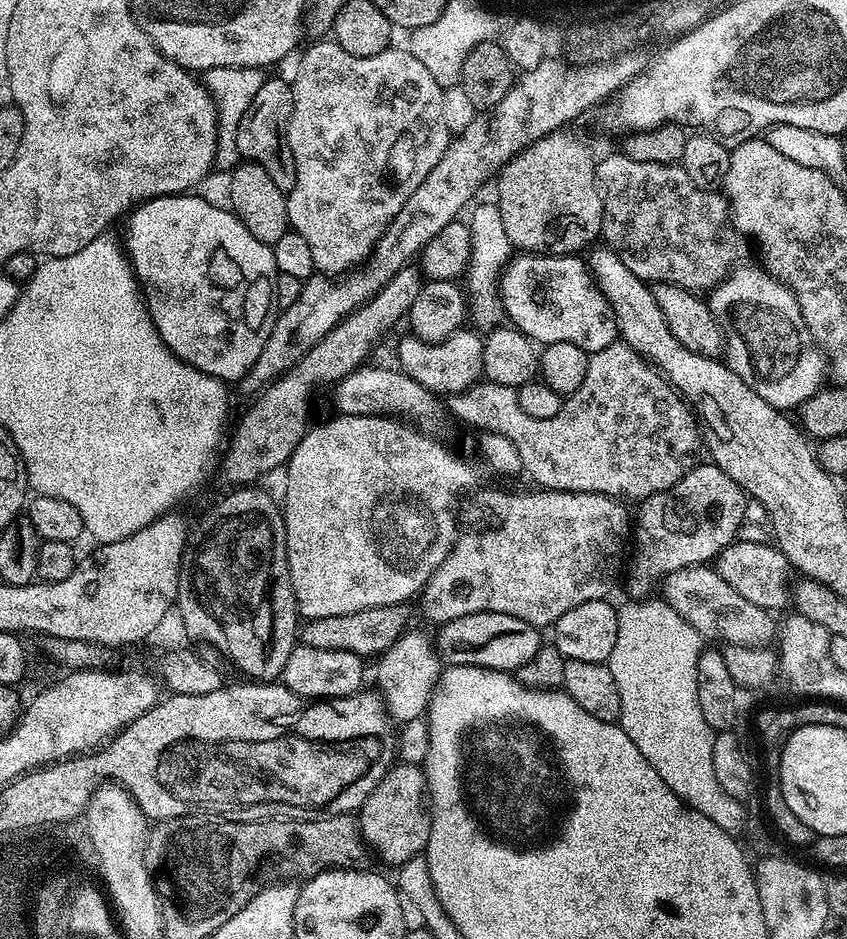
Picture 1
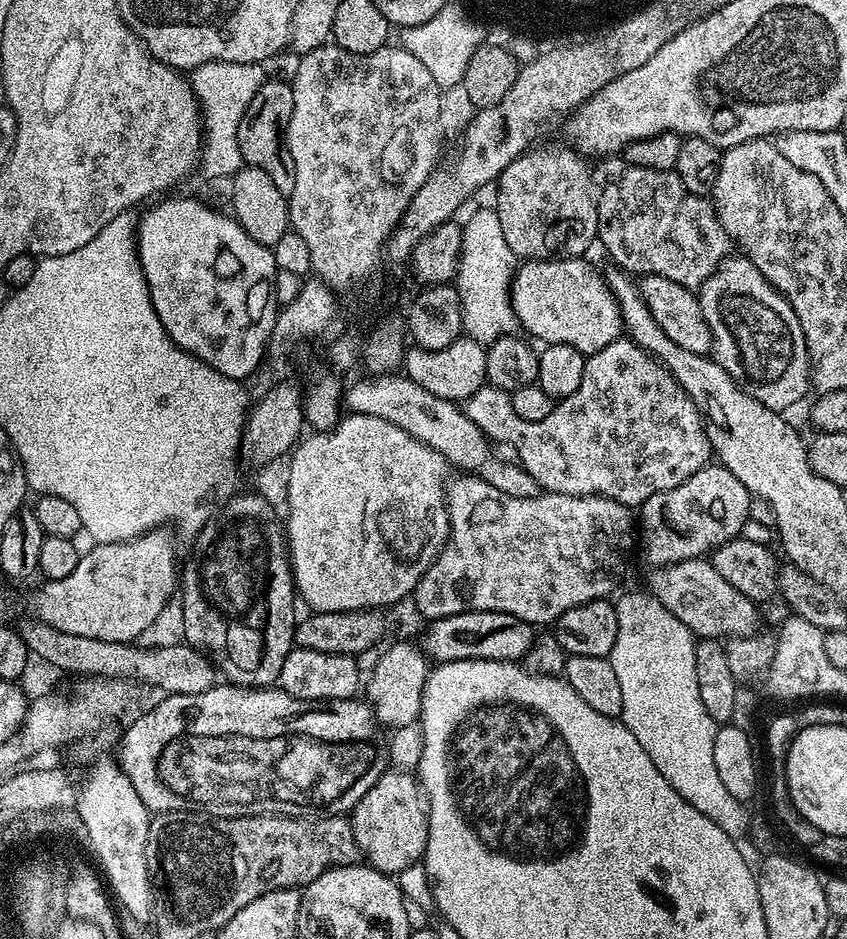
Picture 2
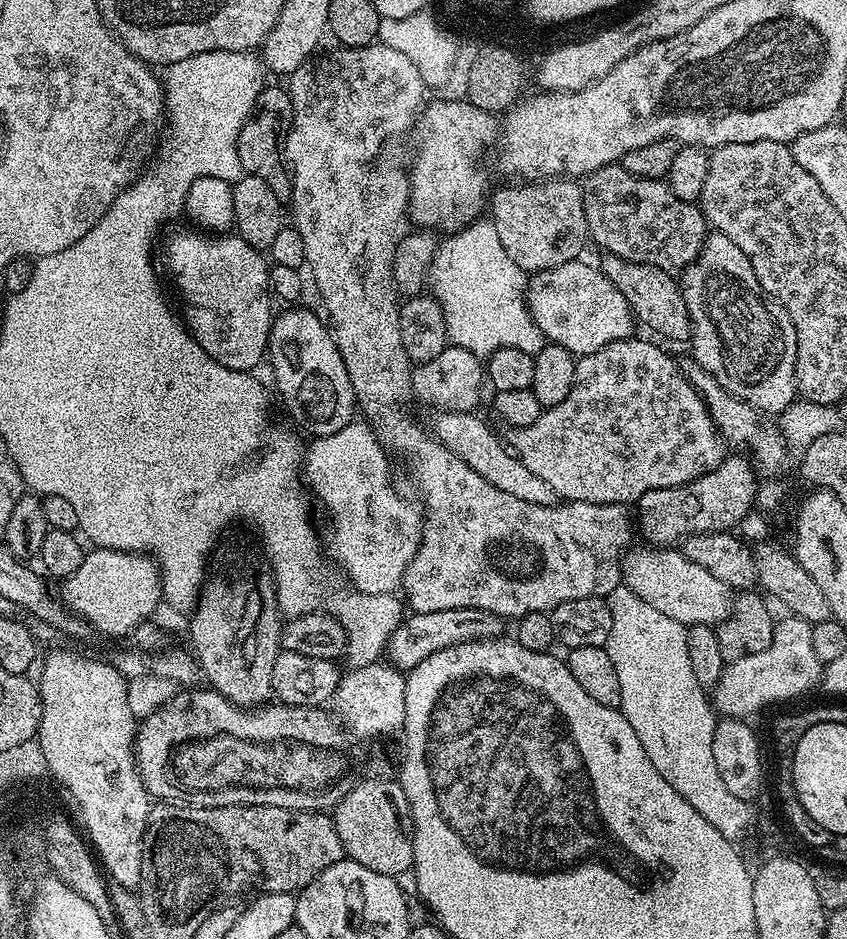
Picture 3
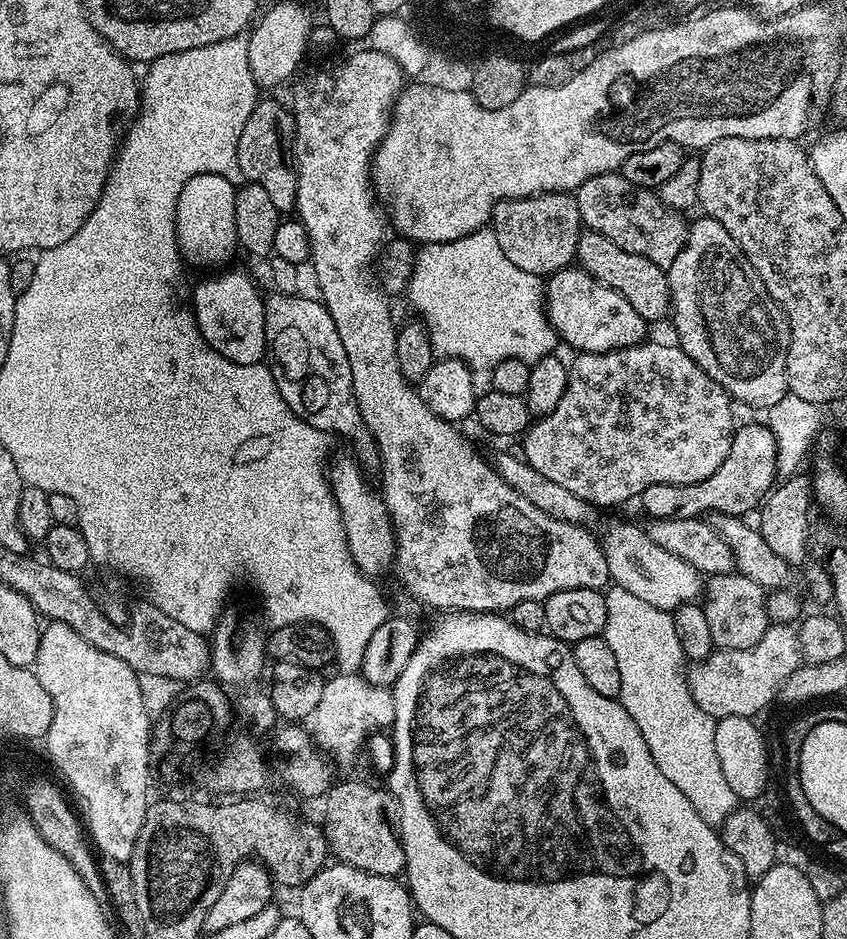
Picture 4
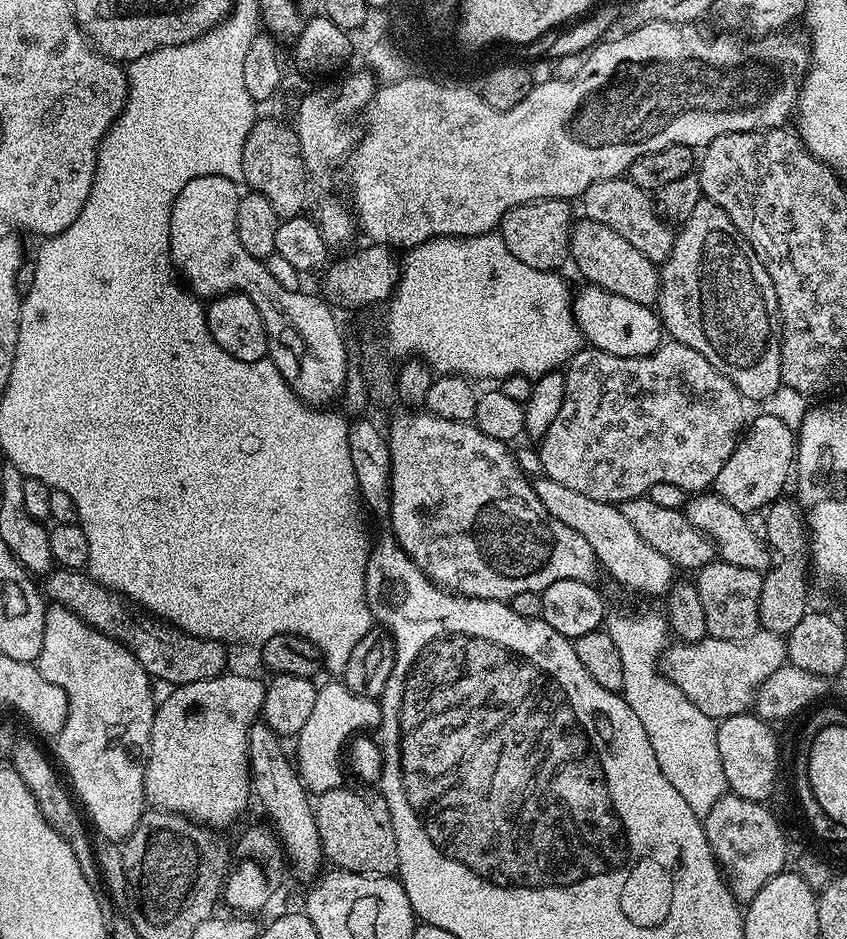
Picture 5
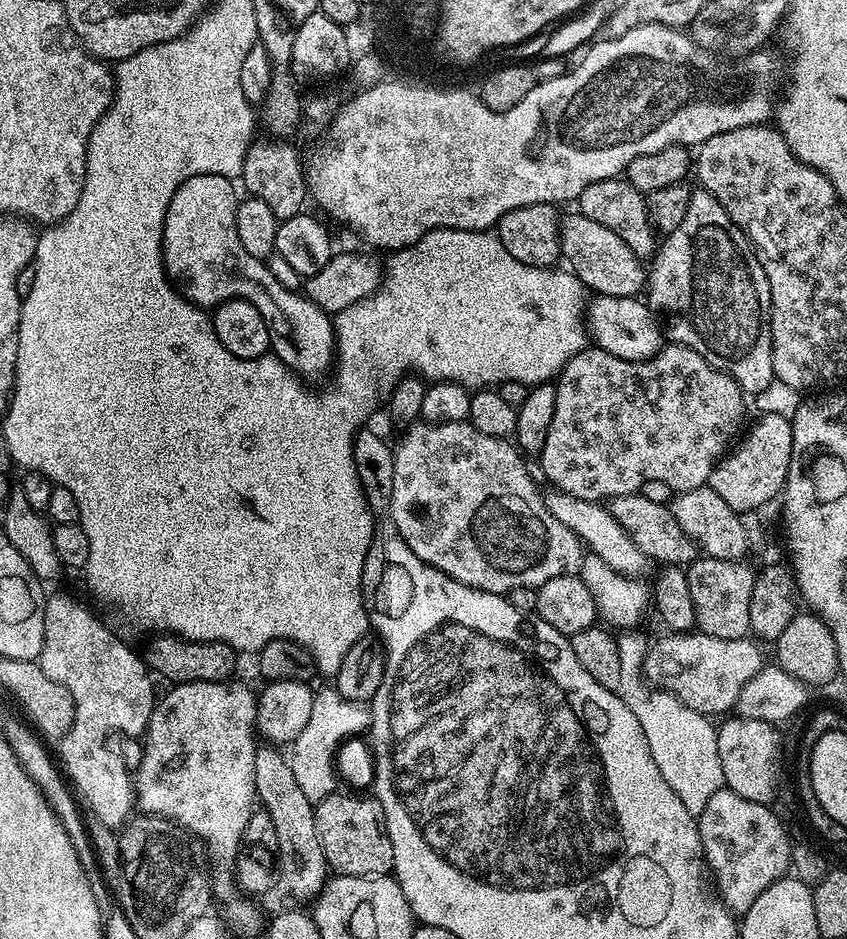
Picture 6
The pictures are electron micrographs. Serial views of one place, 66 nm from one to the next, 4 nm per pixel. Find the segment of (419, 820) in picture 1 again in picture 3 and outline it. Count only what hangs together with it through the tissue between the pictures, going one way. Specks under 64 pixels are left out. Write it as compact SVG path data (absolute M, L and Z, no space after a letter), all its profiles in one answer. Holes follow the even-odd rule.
M375 778L361 784L360 781L353 783L346 798L336 805L331 818L338 830L338 838L342 838L347 859L358 862L358 866L366 866L366 870L374 870L374 874L393 878L411 869L414 850L410 813L399 779Z

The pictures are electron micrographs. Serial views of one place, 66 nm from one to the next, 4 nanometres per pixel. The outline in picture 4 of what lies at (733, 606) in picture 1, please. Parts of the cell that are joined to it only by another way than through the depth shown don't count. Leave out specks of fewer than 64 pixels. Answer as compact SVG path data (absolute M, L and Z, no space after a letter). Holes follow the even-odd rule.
M612 524L602 535L606 566L611 583L622 590L630 590L647 602L649 606L658 606L658 610L673 613L685 604L699 601L702 596L702 577L678 554L669 554L662 550L658 542L648 537L647 531L636 524Z

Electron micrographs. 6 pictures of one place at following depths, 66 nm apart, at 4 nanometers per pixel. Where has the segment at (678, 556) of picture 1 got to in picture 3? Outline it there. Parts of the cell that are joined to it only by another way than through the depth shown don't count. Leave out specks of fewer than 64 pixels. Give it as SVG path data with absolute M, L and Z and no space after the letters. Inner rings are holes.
M728 454L725 455L724 460L721 462L716 469L710 470L709 473L702 474L697 480L690 481L688 484L683 486L680 492L659 492L658 489L648 490L642 494L642 498L638 501L638 508L640 508L640 520L638 516L638 528L644 531L644 536L649 545L652 546L672 546L675 545L681 538L687 538L689 536L700 536L703 532L726 532L735 529L742 522L742 518L746 518L748 512L753 511L754 505L756 504L756 489L758 487L758 473L749 457L744 454Z

